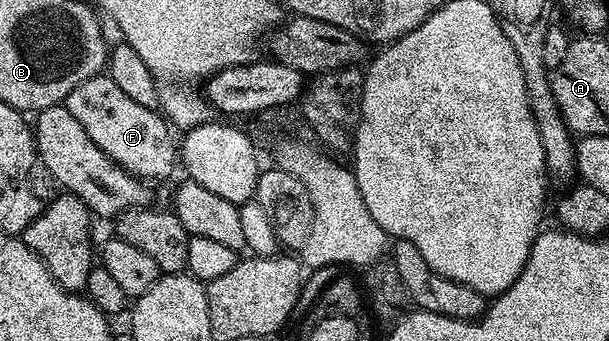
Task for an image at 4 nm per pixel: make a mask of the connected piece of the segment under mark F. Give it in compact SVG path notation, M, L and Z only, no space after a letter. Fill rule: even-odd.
M101 74L74 86L68 95L66 107L70 114L74 114L74 118L78 118L78 122L82 122L82 130L94 138L94 146L98 146L98 150L105 152L119 168L141 181L164 180L178 168L178 144L177 141L172 141L174 132L167 119L157 109L134 102L108 75Z

